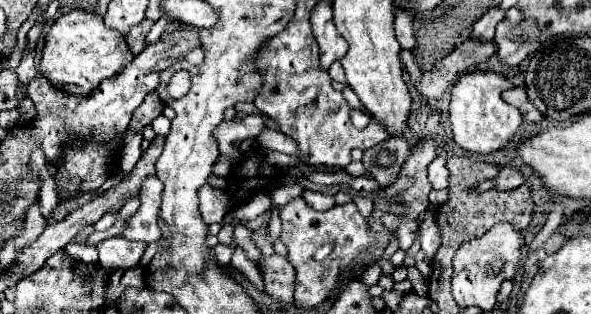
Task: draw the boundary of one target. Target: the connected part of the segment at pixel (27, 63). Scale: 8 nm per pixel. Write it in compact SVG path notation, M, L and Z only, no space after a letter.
M28 48L24 50L24 56L22 56L22 62L20 62L20 66L16 68L18 70L18 78L20 78L20 84L22 84L22 96L26 98L28 96L28 82L32 80L32 78L36 78L36 68L34 68L34 52L30 52L30 54L26 54L28 52Z

